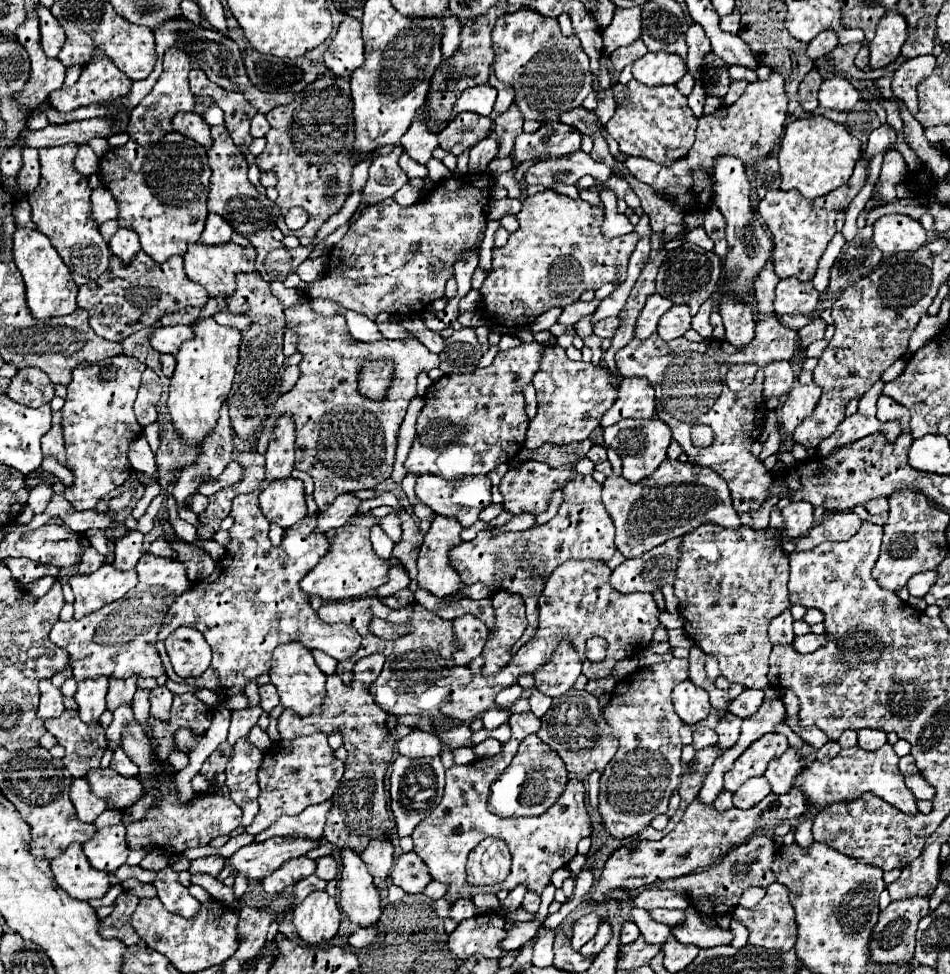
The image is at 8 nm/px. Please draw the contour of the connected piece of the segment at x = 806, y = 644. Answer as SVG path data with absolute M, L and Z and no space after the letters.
M805 634L805 636L797 636L793 640L793 648L799 654L811 654L815 650L819 650L825 644L825 634Z

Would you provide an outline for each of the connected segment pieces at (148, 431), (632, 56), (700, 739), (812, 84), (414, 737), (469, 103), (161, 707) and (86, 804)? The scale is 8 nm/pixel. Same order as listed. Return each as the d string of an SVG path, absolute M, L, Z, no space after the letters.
M157 422L149 424L149 426L143 430L143 434L145 434L145 438L147 438L151 450L157 452L157 448L159 448L159 424L157 424Z
M638 39L628 47L619 47L611 54L611 62L615 66L615 70L623 70L623 66L635 62L637 58L645 56L647 54L647 46L643 44L643 40Z
M697 726L695 728L695 732L693 732L693 748L695 750L707 748L707 746L715 746L715 742L717 742L715 730L705 728L705 726Z
M813 68L813 70L803 78L803 82L799 84L799 104L803 106L805 112L813 112L813 110L819 106L819 102L817 102L817 92L819 92L821 82L823 82L821 74Z
M413 730L409 736L399 740L399 754L407 758L423 758L423 756L435 756L441 754L443 746L435 734L427 734L421 730Z
M489 84L467 88L467 90L463 90L463 94L455 102L455 114L475 112L475 114L481 114L481 116L491 116L495 96L497 96L497 90L491 88Z
M155 686L149 694L149 702L151 702L151 714L159 720L167 720L169 718L169 708L173 702L173 694L169 692L169 688L163 686Z
M77 778L71 782L69 798L77 810L77 816L83 822L93 822L105 810L105 802L101 798L97 798L95 794L91 794L85 778Z

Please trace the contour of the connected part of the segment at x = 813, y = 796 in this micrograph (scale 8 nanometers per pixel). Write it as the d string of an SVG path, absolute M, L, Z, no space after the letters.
M891 744L881 746L875 752L865 752L859 746L855 748L847 748L841 750L833 760L829 762L813 762L809 768L805 768L797 778L795 778L795 786L801 786L801 790L805 792L805 796L809 798L809 802L821 810L829 804L835 802L845 802L851 798L859 798L865 792L873 792L877 796L881 796L885 802L889 802L891 806L899 808L905 814L917 814L917 806L915 806L915 796L911 794L911 790L905 786L903 782L903 774L899 774L897 768L897 754L893 752Z

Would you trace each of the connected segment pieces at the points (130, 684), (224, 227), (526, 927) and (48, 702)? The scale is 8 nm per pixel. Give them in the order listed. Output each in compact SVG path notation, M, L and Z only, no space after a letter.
M111 678L107 692L107 708L113 712L119 704L131 702L135 690L137 690L137 678L125 678L125 680Z
M209 212L207 222L205 222L205 230L201 234L201 242L203 244L223 244L223 242L231 240L231 234L233 234L233 230L227 224L227 220L219 218L219 214Z
M515 922L509 930L507 930L507 938L503 938L503 950L517 950L521 948L525 942L529 942L539 930L539 922Z
M43 680L39 682L39 690L41 690L41 702L39 702L39 718L41 720L49 720L49 718L59 718L65 710L63 706L63 694L59 688L55 688L51 684L51 680Z

